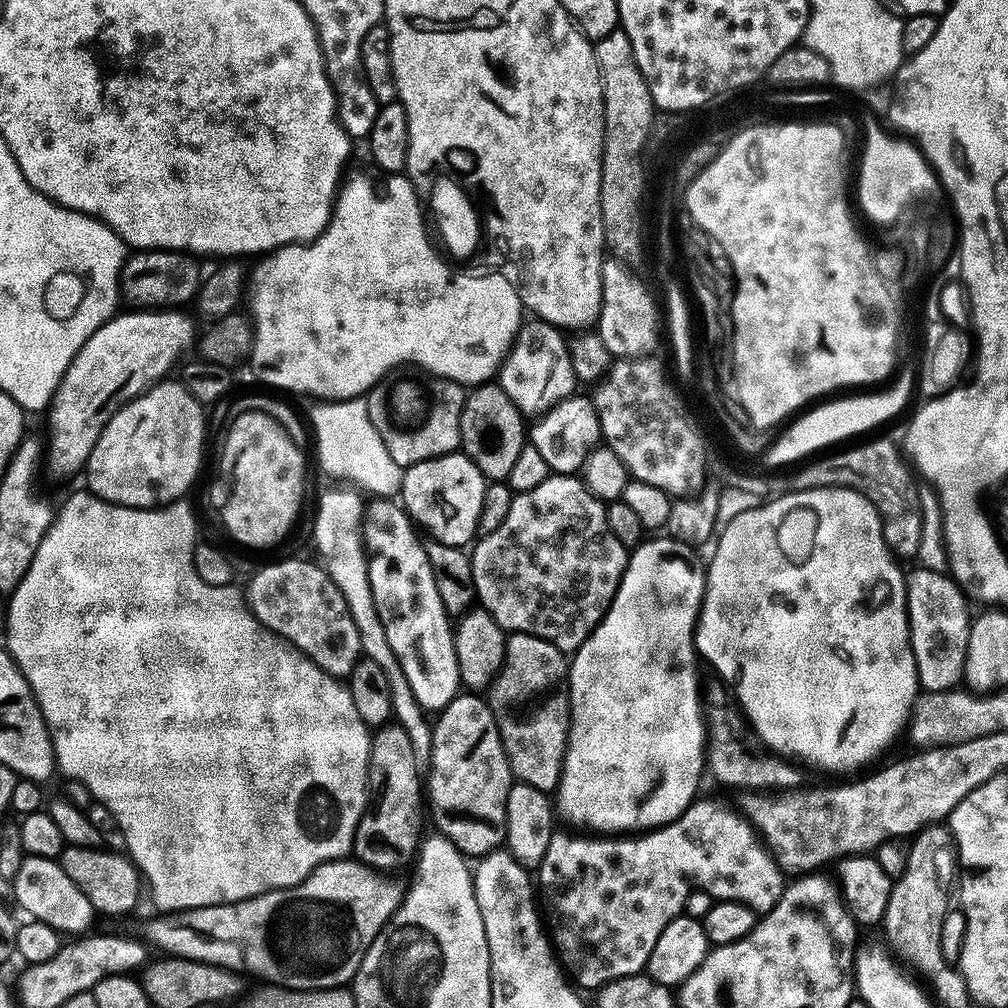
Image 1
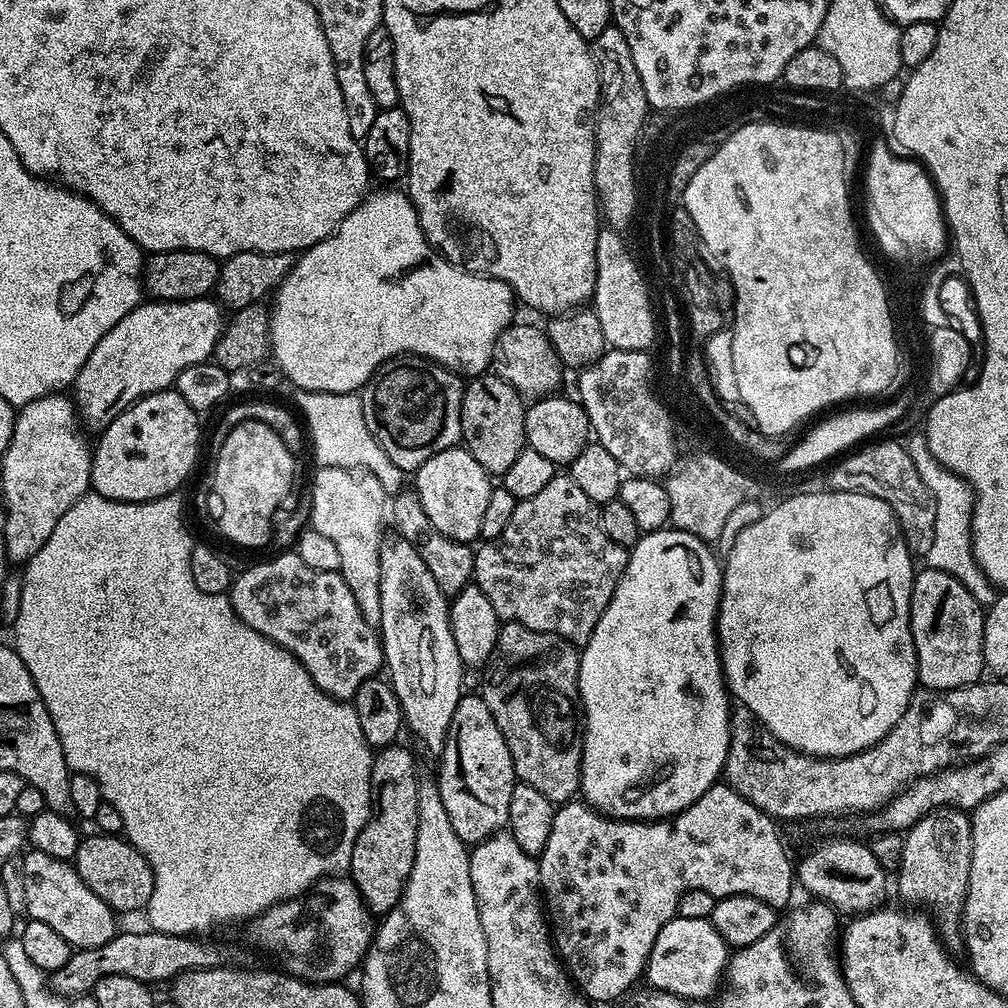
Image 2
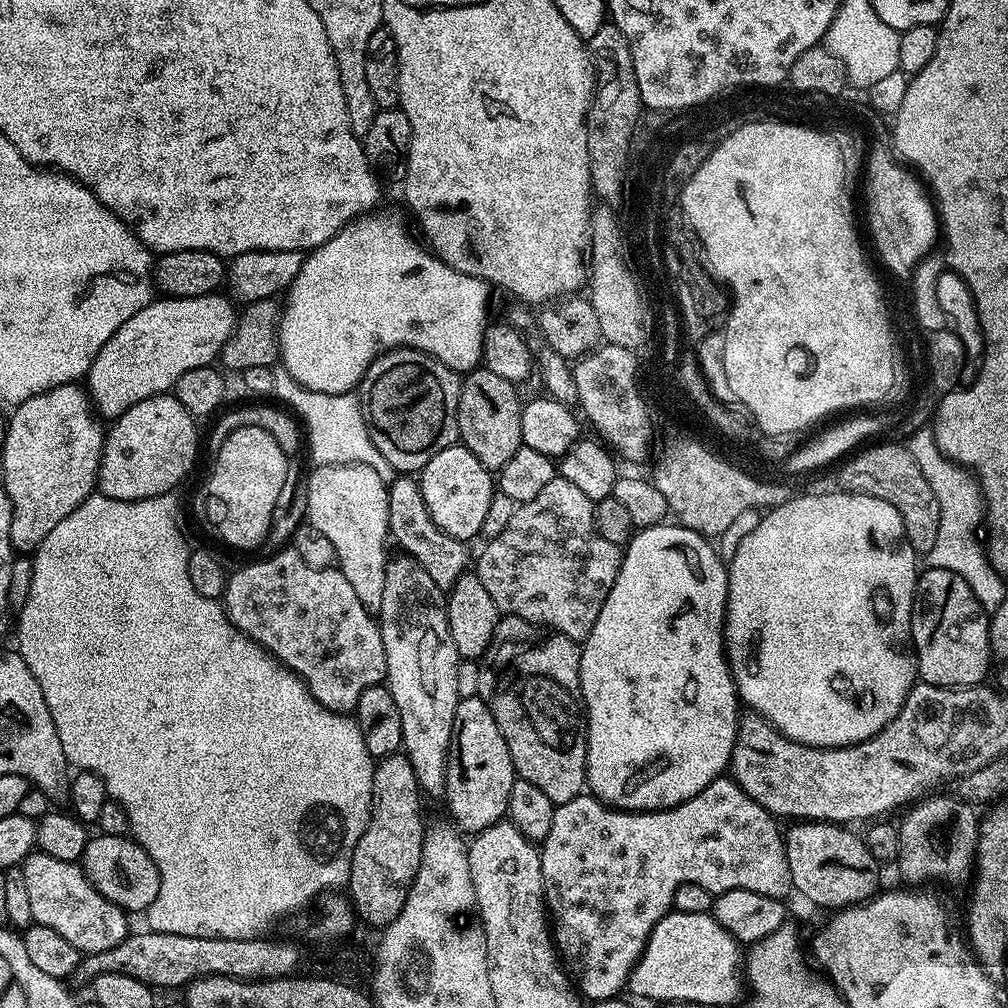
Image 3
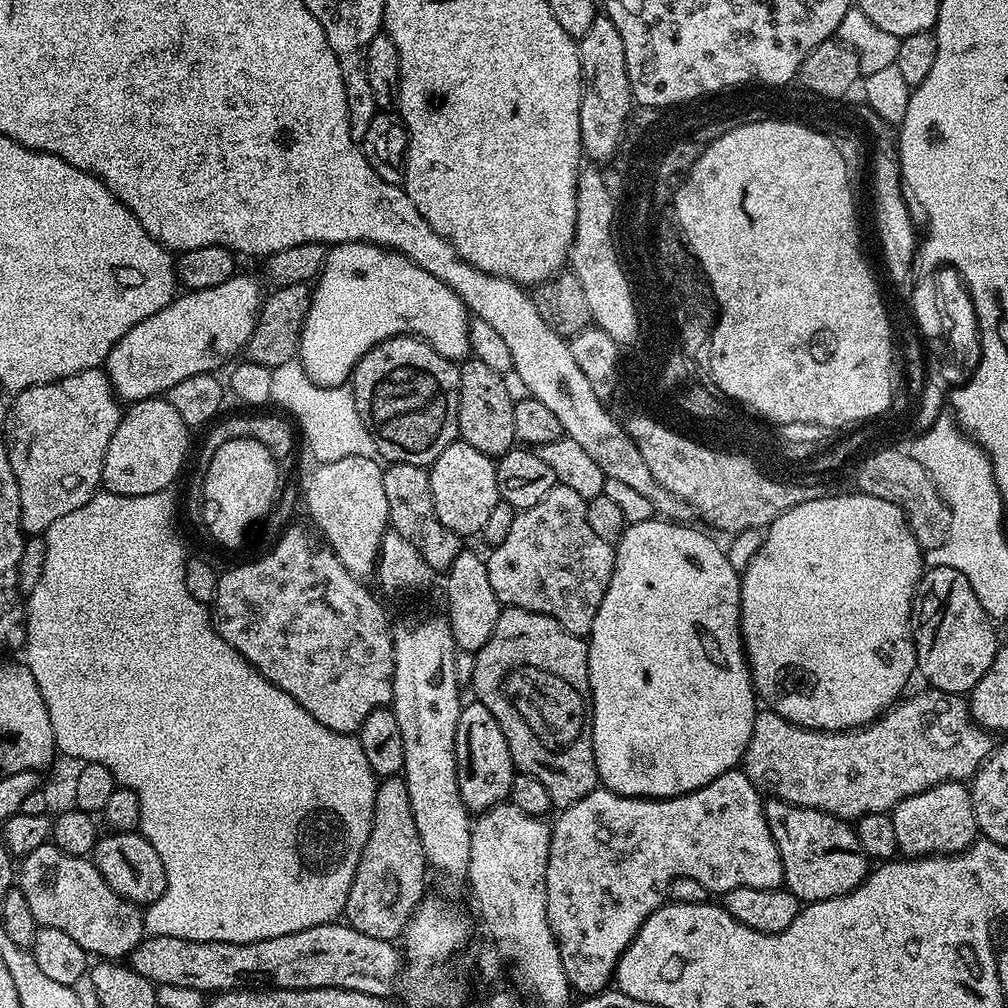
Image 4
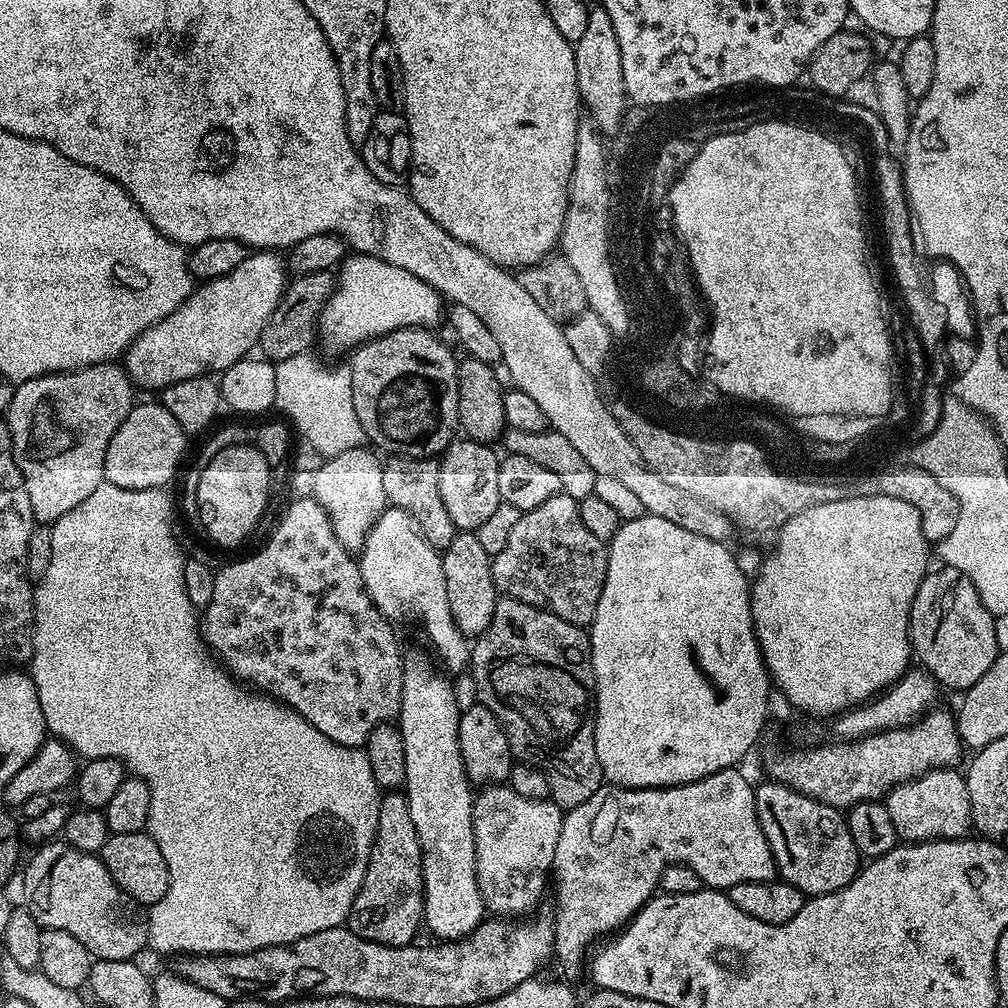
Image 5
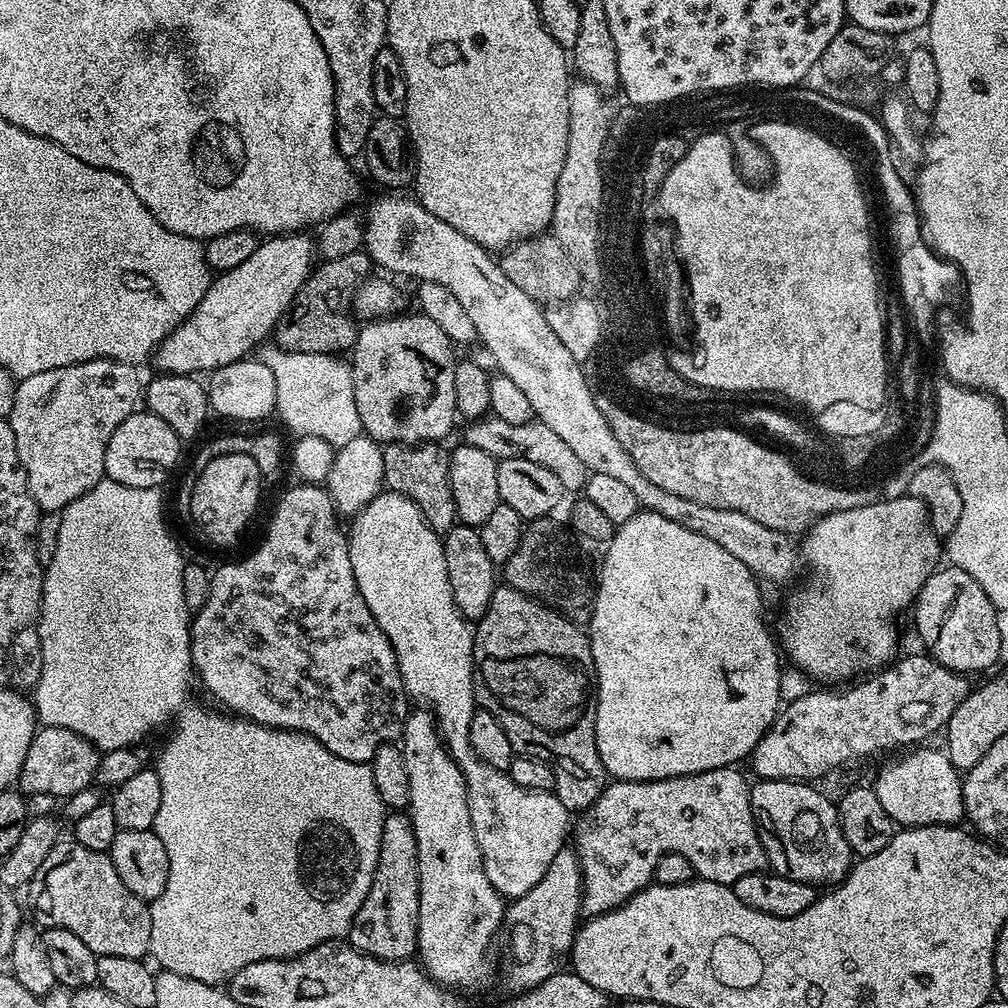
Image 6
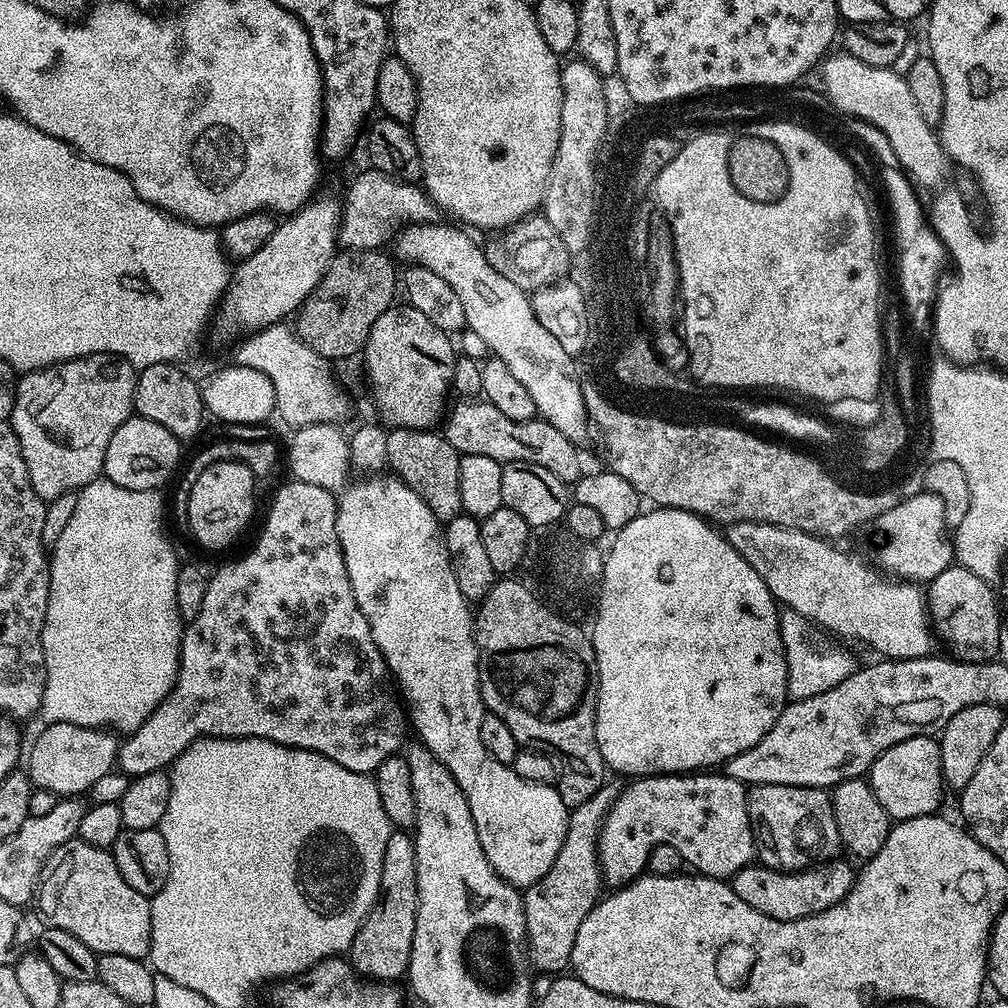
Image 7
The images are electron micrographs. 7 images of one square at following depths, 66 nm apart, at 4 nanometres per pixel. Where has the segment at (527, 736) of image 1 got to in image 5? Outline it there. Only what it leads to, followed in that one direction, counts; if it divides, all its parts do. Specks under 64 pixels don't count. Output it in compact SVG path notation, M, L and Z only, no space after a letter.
M509 596L497 599L494 606L494 618L490 618L490 626L478 637L475 637L474 643L470 648L470 673L472 680L476 683L475 699L488 707L490 714L498 718L502 730L508 739L508 745L512 751L513 757L519 763L529 764L542 774L546 774L546 782L550 782L550 799L552 803L557 804L561 810L567 810L574 806L582 806L590 794L594 794L605 783L604 771L598 762L598 750L594 746L594 734L596 733L596 709L594 701L596 698L596 679L592 669L592 642L589 633L583 628L574 626L562 618L558 618L552 612L547 612L541 608L530 606L526 602L518 602Z

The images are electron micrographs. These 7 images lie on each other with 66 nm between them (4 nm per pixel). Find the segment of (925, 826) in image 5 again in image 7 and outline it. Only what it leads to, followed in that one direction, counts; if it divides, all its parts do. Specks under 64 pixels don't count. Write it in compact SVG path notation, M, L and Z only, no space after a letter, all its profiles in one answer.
M935 735L915 736L890 746L890 750L883 752L868 769L866 779L874 790L874 798L882 802L882 810L886 810L893 821L939 813L946 793L939 739Z

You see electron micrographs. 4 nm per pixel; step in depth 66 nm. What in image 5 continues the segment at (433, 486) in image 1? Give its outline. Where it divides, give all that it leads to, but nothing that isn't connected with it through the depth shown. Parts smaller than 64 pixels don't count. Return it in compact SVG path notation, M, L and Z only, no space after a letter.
M467 438L453 439L439 457L440 473L438 490L442 494L442 506L458 530L475 530L498 510L501 498L498 494L498 466L501 457L496 456L495 447L479 444Z

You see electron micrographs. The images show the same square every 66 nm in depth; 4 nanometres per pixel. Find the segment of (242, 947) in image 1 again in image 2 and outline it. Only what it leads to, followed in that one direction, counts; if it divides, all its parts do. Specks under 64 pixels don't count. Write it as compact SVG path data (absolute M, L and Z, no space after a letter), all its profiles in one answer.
M325 878L303 896L270 906L255 917L247 928L248 940L254 947L261 948L264 952L273 952L276 956L289 952L289 956L284 960L285 966L283 965L287 975L308 980L311 984L331 984L343 981L347 972L355 973L361 967L364 957L368 955L368 947L372 945L374 916L368 911L351 879Z

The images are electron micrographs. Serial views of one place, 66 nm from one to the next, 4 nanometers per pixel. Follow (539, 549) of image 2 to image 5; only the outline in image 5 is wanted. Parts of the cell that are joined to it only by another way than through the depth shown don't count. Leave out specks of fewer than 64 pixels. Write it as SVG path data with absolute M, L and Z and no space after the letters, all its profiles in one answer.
M563 494L548 498L542 506L534 506L534 510L521 512L510 542L506 542L502 554L492 557L492 577L501 597L509 596L552 612L583 629L591 625L598 610L607 569L605 541L586 530L578 501Z

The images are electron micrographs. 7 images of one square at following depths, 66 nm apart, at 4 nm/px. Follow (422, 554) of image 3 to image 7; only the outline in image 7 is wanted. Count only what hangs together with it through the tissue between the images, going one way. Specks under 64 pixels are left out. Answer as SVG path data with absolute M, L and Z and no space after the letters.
M423 428L391 429L386 438L386 454L387 467L422 497L437 520L447 522L464 512L460 485L461 454L454 450L454 446L450 446L450 442L439 431Z

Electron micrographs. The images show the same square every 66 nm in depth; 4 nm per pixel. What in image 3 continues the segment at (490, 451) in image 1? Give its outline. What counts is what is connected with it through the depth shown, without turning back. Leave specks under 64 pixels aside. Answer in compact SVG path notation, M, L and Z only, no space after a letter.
M477 366L460 381L458 394L458 440L489 470L499 470L514 458L522 446L522 399L516 393L517 385L494 374L494 370Z

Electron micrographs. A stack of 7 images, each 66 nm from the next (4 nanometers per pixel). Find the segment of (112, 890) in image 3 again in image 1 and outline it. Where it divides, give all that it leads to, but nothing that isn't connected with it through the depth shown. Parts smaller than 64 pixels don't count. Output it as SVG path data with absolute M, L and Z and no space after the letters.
M67 845L64 853L58 857L58 863L66 875L86 898L90 898L93 913L104 916L120 916L128 912L140 900L140 884L142 888L142 873L127 855L119 856L116 852L107 852L103 846L83 848Z

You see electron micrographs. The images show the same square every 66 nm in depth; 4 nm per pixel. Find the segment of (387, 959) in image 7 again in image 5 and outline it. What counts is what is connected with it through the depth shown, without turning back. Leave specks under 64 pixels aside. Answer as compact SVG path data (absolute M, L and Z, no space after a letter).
M392 790L381 795L378 830L374 838L370 862L366 866L366 878L362 878L362 886L354 898L354 906L348 915L346 927L354 934L358 934L358 938L366 938L370 942L378 942L386 946L401 948L413 943L417 939L416 931L422 928L424 918L424 871L420 865L421 858L418 830L414 830L414 822L410 819L407 795L400 790Z

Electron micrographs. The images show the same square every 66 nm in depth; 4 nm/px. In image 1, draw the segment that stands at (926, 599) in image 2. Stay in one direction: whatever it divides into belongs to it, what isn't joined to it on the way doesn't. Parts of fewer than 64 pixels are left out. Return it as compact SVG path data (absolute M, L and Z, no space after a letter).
M916 566L913 572L907 573L904 593L908 603L908 629L920 688L925 692L955 689L964 678L970 626L974 619L973 613L968 613L969 597L965 589L951 575Z

